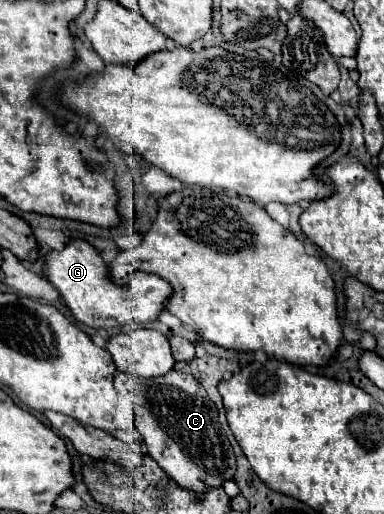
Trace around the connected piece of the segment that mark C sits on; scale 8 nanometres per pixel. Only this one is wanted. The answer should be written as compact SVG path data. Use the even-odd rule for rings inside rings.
M171 369L167 375L151 381L117 371L115 387L119 393L135 395L135 417L141 417L141 421L135 421L135 427L145 439L147 453L179 487L199 495L207 485L217 487L225 479L233 479L235 455L231 451L231 443L219 425L217 407L193 375Z

